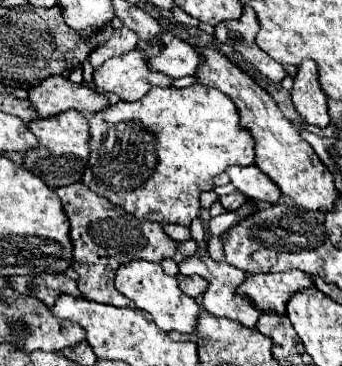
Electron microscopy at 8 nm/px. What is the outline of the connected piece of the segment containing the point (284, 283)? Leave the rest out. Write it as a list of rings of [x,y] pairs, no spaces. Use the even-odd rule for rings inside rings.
[[[287,271],[287,273],[249,275],[243,281],[243,285],[239,285],[239,293],[243,293],[245,297],[251,297],[257,309],[265,313],[275,311],[283,315],[291,295],[305,287],[313,287],[313,279],[307,273]]]

